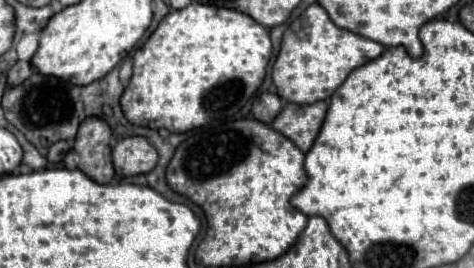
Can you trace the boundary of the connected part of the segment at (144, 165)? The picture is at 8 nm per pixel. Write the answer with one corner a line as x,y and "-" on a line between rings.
125,137
113,147
113,165
123,177
149,173
157,165
157,151
145,137

